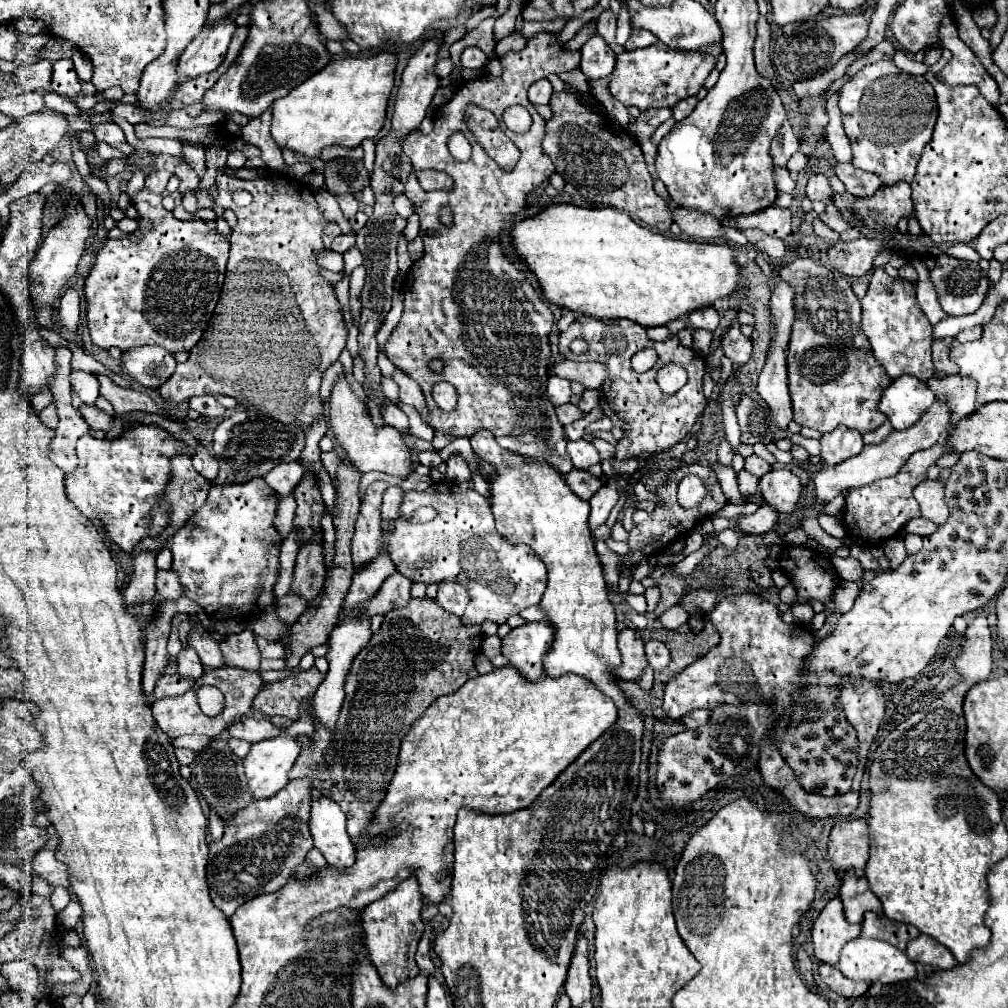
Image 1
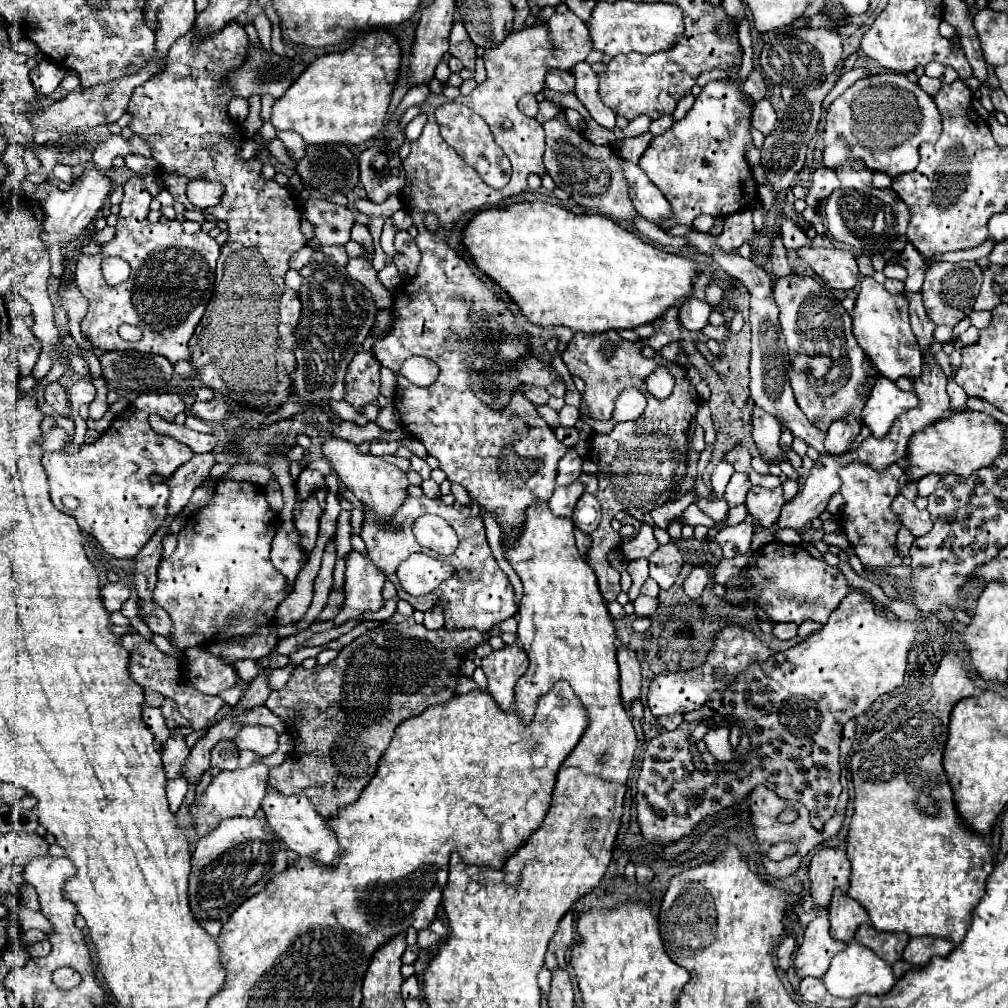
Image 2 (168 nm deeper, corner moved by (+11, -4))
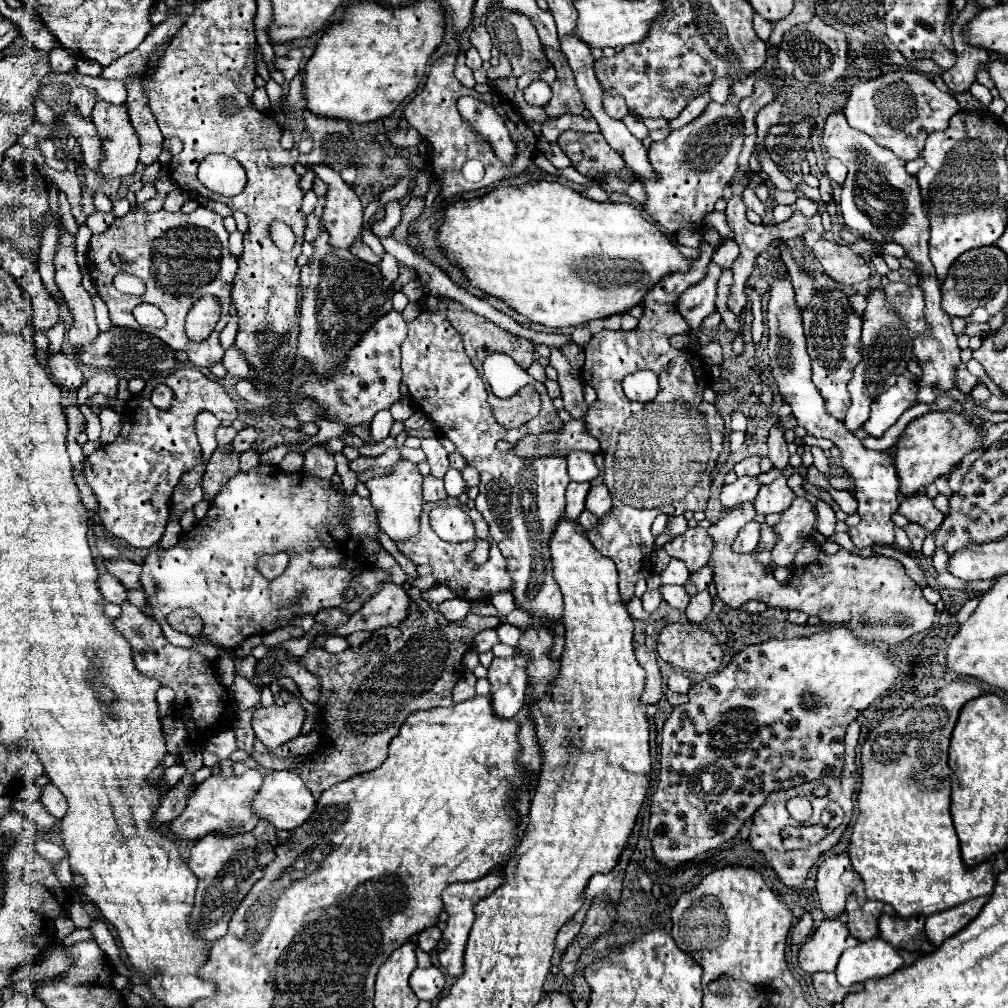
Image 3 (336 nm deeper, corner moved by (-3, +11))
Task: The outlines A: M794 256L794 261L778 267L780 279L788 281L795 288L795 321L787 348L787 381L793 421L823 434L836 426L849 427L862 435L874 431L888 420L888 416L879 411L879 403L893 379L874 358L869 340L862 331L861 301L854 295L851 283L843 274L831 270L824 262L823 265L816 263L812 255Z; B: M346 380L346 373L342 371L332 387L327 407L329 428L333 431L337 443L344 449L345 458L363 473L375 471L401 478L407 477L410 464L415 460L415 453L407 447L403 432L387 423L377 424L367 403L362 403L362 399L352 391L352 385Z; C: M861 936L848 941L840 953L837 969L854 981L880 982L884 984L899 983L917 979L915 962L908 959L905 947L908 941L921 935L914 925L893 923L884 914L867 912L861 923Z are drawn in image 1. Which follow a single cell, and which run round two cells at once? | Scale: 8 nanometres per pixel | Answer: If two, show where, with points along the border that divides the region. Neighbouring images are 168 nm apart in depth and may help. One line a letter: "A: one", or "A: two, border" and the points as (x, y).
A: one
B: one
C: two, border (861, 936), (885, 940), (904, 951)

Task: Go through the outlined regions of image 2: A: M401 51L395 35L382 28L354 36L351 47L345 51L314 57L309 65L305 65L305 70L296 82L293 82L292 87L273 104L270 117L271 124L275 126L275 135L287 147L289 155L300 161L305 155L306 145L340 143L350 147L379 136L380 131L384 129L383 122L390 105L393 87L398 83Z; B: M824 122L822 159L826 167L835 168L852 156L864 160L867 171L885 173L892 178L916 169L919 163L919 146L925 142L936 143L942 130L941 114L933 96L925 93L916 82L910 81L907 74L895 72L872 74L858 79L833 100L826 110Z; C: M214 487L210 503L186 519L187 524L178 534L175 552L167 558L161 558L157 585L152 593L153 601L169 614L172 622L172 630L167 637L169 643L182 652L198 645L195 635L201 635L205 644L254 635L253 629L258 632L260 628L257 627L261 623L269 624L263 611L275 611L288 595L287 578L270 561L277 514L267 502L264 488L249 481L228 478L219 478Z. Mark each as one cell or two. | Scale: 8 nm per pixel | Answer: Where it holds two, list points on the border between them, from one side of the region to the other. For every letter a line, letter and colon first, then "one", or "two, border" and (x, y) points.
A: two, border (276, 131), (282, 129), (294, 130), (307, 144)
B: one
C: one

